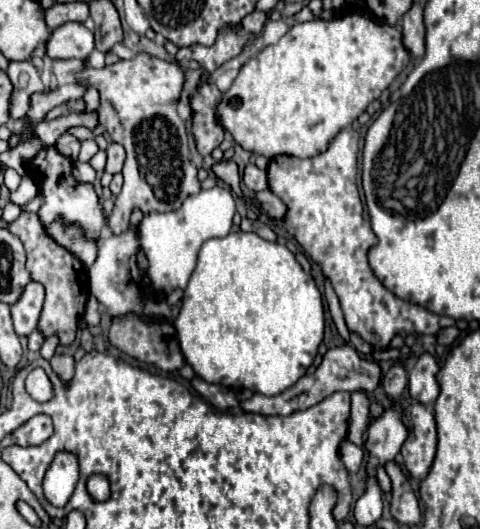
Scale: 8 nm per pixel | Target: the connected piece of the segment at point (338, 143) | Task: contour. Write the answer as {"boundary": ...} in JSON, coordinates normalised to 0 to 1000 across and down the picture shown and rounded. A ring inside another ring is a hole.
{"boundary":[[[717,242],[688,268],[683,284],[654,299],[625,302],[613,295],[571,295],[558,310],[558,352],[600,393],[592,431],[688,526],[692,544],[708,563],[725,624],[758,639],[779,658],[804,658],[817,635],[854,631],[873,618],[879,633],[913,631],[921,616],[946,616],[942,601],[921,601],[883,578],[821,560],[779,522],[767,499],[767,473],[783,461],[783,442],[758,416],[742,352],[742,302],[746,250],[733,242]]]}

